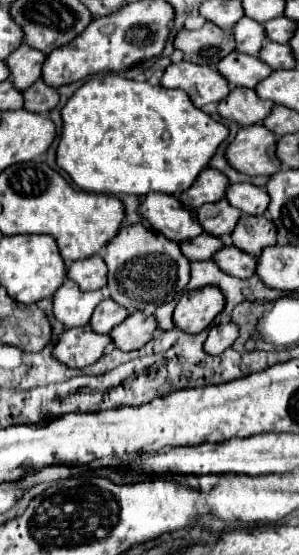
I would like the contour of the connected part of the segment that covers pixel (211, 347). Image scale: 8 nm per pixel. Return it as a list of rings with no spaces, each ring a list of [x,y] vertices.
[[[232,321],[210,327],[208,339],[204,343],[204,351],[210,355],[220,355],[224,349],[232,347],[232,343],[238,339],[238,333],[240,333],[240,329]]]

